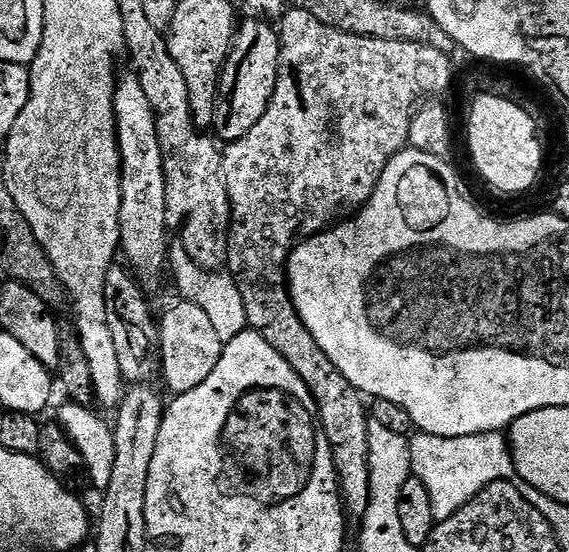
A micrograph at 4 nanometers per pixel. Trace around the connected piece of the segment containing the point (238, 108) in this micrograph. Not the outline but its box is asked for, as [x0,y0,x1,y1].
[211,17,281,143]

